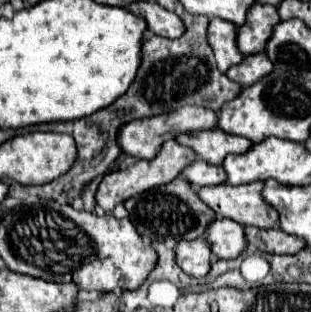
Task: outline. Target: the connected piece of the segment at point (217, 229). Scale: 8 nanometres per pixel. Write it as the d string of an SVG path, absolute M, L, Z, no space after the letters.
M228 218L212 220L204 232L204 238L216 258L236 258L246 244L244 226Z

